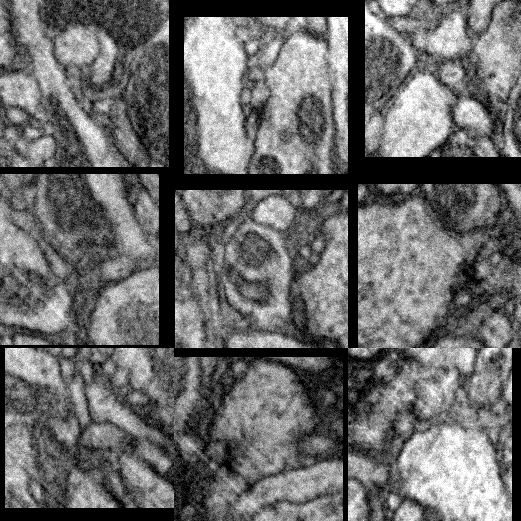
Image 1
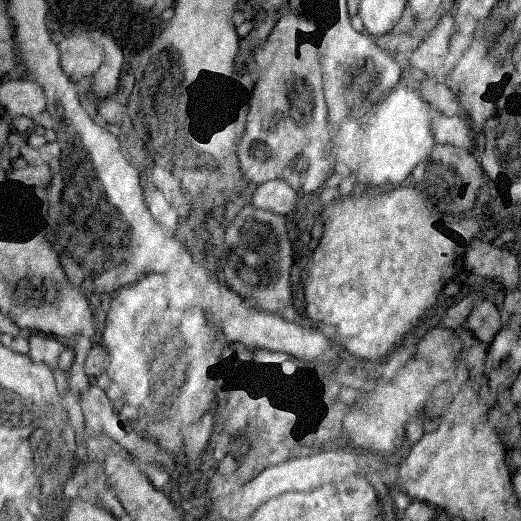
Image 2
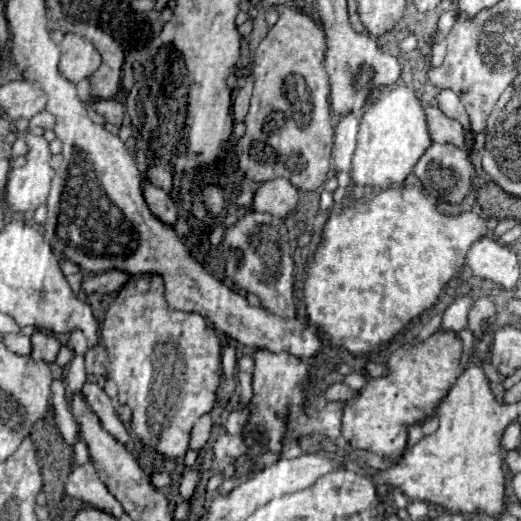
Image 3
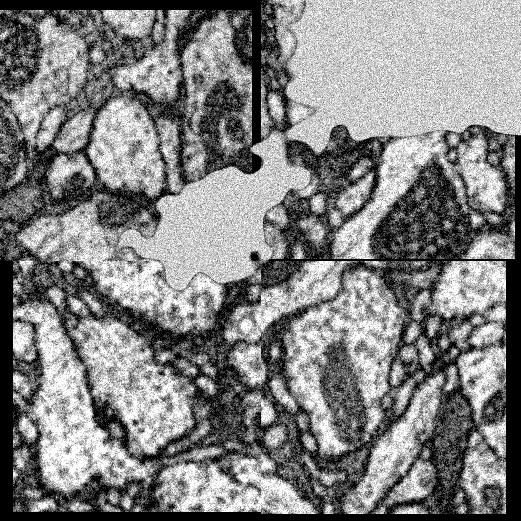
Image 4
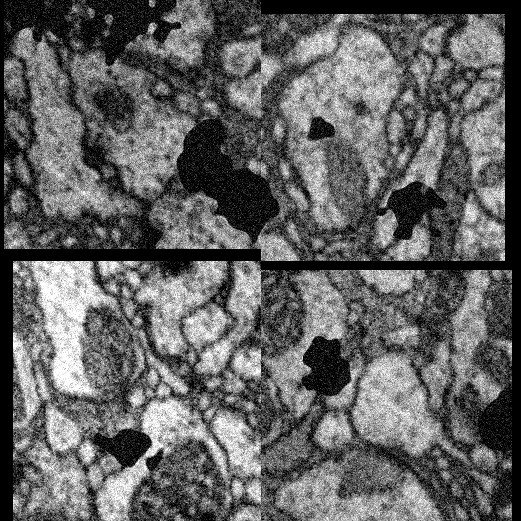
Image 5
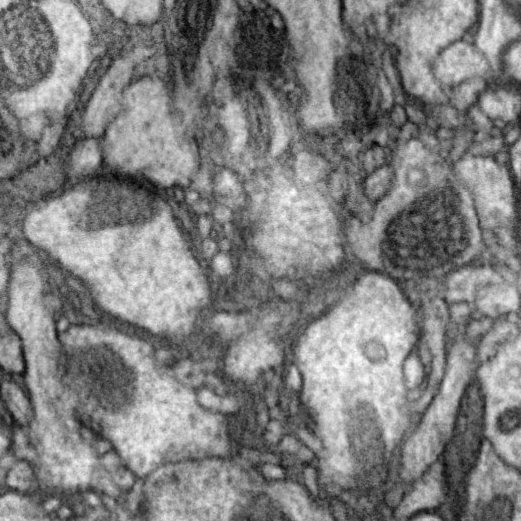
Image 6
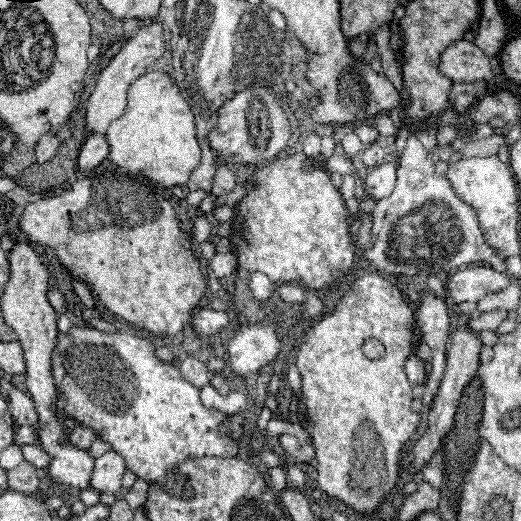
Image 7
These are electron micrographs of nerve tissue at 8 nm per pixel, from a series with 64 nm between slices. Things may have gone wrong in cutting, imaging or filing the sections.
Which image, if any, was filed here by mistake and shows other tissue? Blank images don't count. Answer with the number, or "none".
none

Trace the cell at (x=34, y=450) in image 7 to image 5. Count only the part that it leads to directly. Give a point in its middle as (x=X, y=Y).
(x=23, y=171)

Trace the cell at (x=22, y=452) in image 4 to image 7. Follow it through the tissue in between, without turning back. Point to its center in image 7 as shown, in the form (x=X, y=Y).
(x=24, y=478)

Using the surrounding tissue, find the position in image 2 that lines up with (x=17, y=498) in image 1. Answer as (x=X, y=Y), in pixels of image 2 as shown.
(x=13, y=512)

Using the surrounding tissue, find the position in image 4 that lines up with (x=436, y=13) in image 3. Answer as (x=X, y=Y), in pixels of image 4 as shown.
(x=75, y=23)

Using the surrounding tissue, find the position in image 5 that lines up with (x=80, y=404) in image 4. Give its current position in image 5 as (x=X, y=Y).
(x=72, y=142)

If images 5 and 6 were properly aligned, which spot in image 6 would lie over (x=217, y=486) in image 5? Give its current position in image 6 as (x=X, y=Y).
(x=465, y=225)

